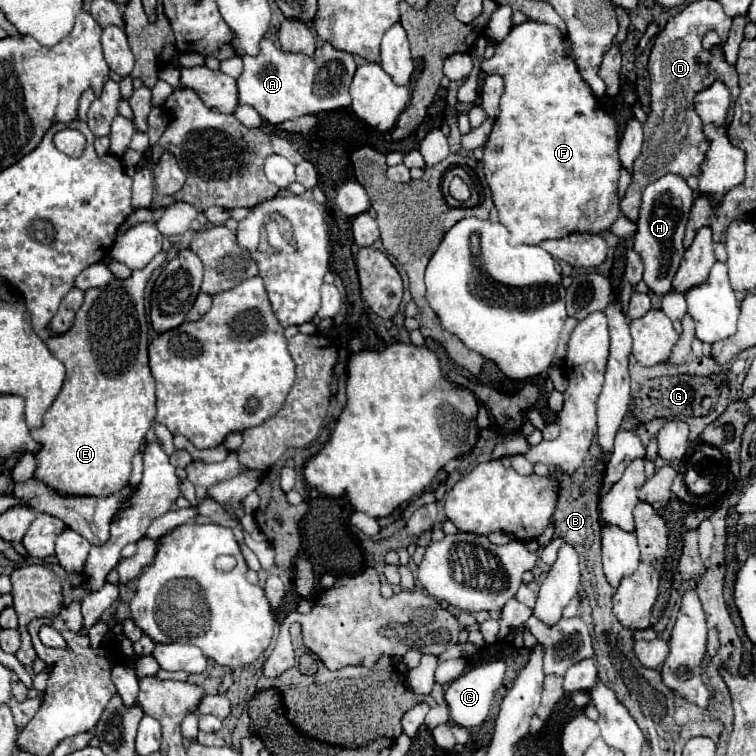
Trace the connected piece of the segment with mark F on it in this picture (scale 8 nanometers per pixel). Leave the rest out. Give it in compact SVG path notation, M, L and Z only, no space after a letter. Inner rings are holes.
M523 22L495 48L495 56L483 60L483 72L499 74L505 82L501 112L483 148L483 172L493 192L499 222L509 230L511 244L541 244L547 238L563 238L575 232L601 234L617 220L617 180L621 162L617 156L619 132L615 120L599 106L591 86L579 76L571 56L571 40L553 24Z

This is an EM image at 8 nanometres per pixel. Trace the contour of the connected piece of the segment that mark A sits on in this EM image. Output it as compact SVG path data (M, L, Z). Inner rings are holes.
M261 40L261 52L251 58L243 58L245 70L237 78L239 104L247 104L259 112L269 124L283 124L307 114L325 110L337 110L351 106L349 84L357 70L357 64L349 52L335 50L331 44L323 44L315 50L315 56L303 52L283 52L271 40Z

